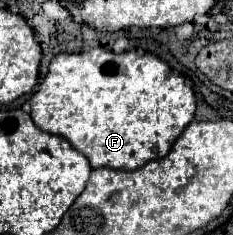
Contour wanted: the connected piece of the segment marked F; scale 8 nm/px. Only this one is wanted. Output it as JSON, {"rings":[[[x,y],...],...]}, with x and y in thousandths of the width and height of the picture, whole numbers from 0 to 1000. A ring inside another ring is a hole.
{"rings":[[[391,204],[339,230],[245,230],[210,272],[210,315],[124,434],[133,502],[176,553],[296,596],[348,655],[365,655],[391,715],[468,706],[502,723],[579,723],[639,681],[717,664],[742,604],[837,485],[828,383],[794,357],[785,323],[742,315],[717,264],[648,226],[485,230],[442,204]]]}

